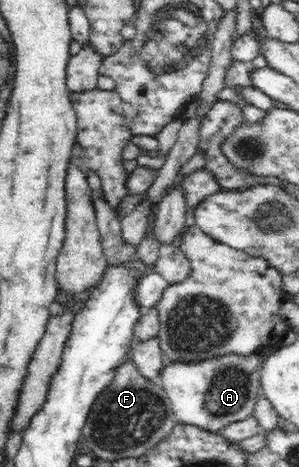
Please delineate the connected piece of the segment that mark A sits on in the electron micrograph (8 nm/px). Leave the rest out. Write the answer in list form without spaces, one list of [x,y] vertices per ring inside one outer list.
[[[229,354],[194,362],[173,361],[166,363],[158,383],[169,397],[177,422],[217,433],[232,422],[245,420],[254,414],[260,396],[261,364],[263,360],[259,360],[256,354],[249,357]]]

